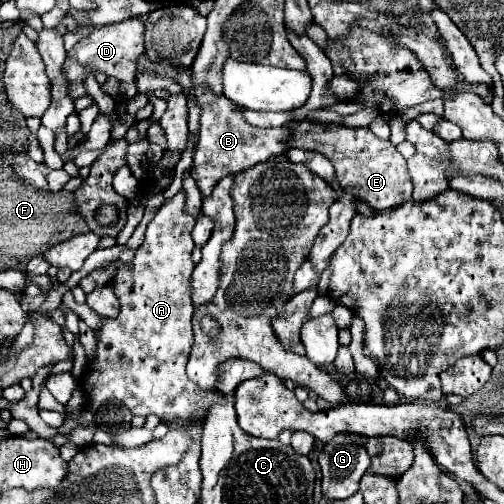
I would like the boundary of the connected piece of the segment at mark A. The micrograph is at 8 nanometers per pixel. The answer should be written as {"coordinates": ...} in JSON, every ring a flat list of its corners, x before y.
{"coordinates":[[178,192,174,198,170,198,154,216,154,220,148,224,144,244,138,248,132,270,126,268,126,264,120,264,120,270,114,278,114,290,122,300,122,310,118,318,102,318,100,330,96,332,96,354,92,364,84,370,84,374,78,378,78,388,84,392,86,404,80,410,76,420,84,420,86,412,96,412,104,400,122,400,127,396,127,407,135,416,149,416,156,414,162,418,162,422,184,422,188,420,192,410,208,410,218,400,224,398,218,392,202,392,202,388,196,388,194,382,186,376,186,364,188,354,194,344,192,336,192,302,190,302,190,274,194,270,192,262,192,228,194,218,186,216,182,212,184,208,184,196]]}

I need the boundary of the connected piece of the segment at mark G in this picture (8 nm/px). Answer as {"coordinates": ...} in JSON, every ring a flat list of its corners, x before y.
{"coordinates":[[336,434,318,454,322,470,322,496,348,498,358,492,360,478,370,466,362,442,366,438,354,434]]}

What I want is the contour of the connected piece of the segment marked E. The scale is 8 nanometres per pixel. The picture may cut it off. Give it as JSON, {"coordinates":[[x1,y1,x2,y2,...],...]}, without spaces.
{"coordinates":[[310,120,294,122,290,128,290,140,286,140,286,150,292,146,308,148,328,156,336,168,336,178,346,192,354,198,366,202,376,210,388,210,396,204,410,200,412,182,406,168,406,160,396,152,390,140,376,138,370,128,346,128,338,124,314,124]]}

